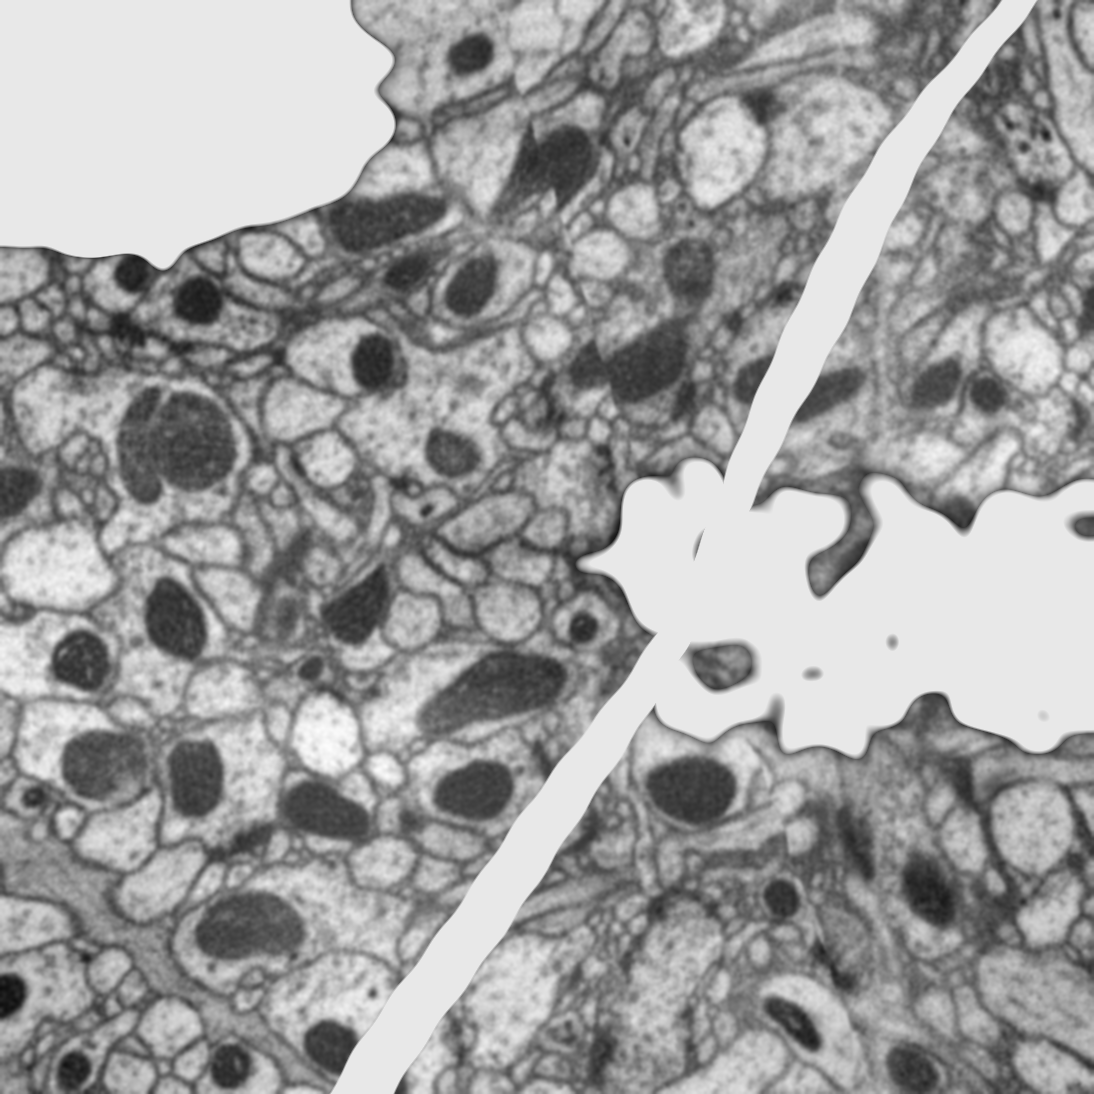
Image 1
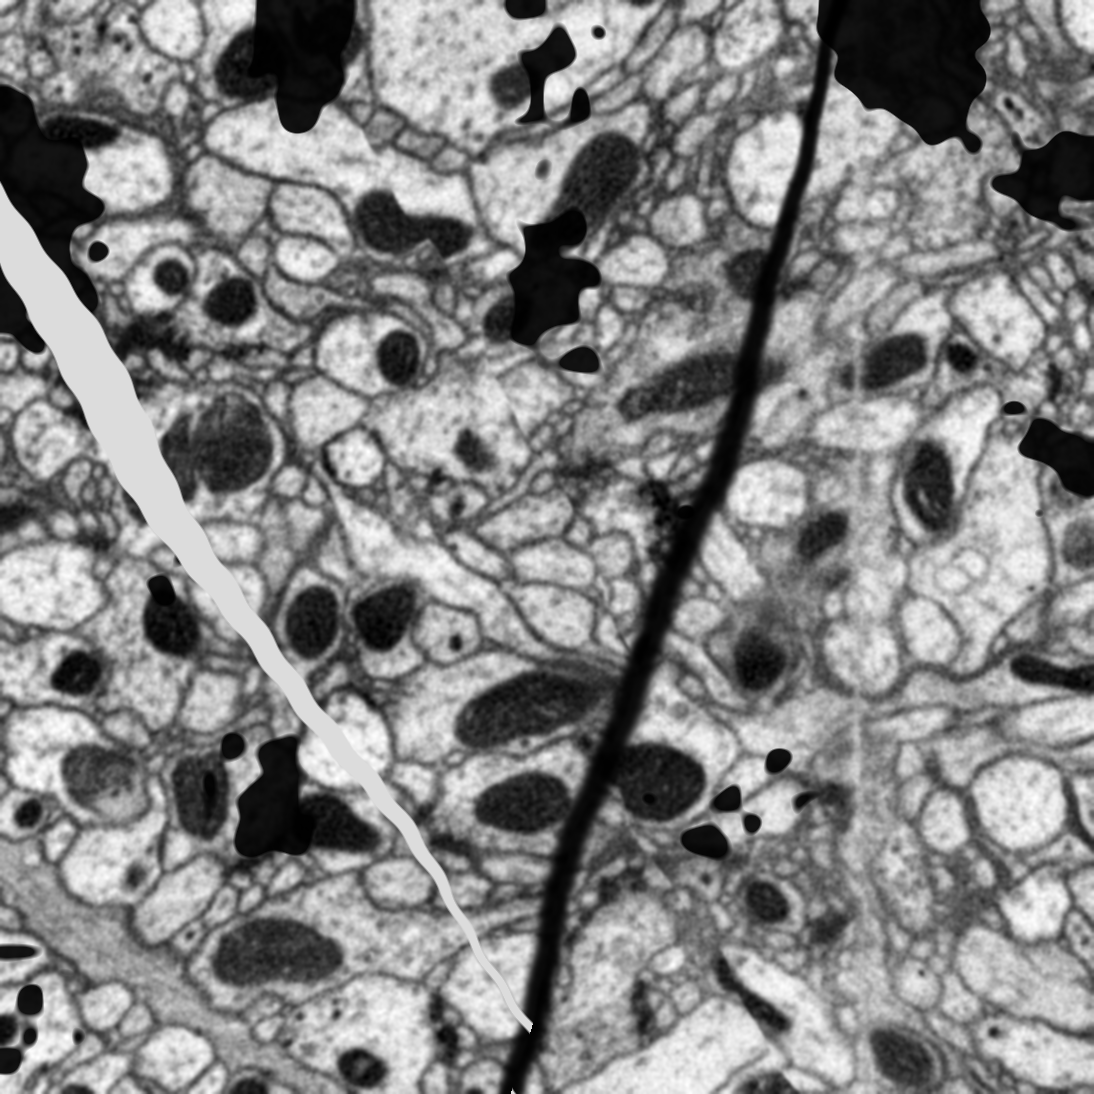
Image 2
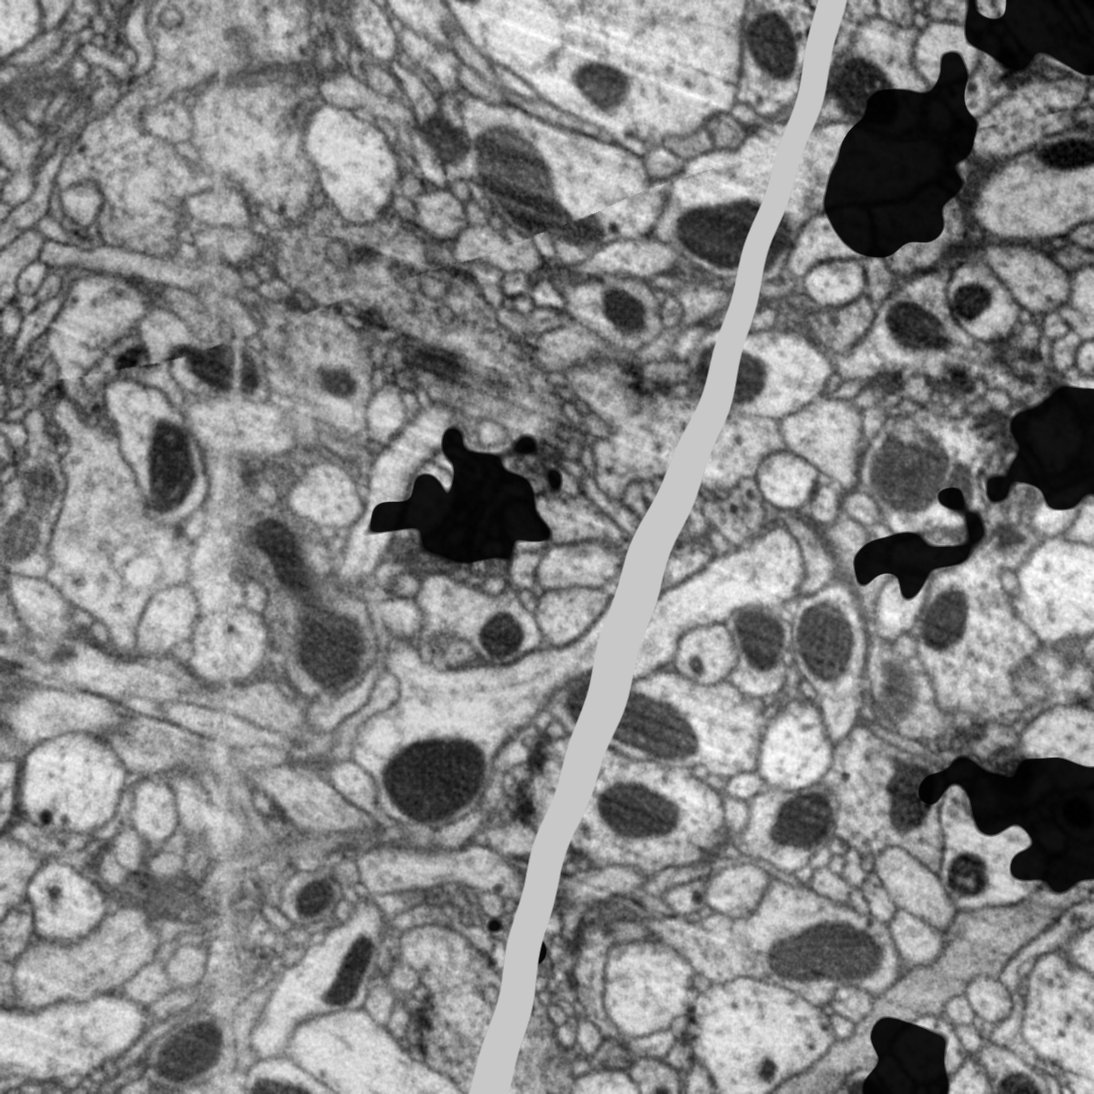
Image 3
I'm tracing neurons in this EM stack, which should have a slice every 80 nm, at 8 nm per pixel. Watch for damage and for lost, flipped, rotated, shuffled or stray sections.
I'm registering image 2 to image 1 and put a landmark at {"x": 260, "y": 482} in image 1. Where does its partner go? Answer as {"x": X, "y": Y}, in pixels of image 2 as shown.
{"x": 296, "y": 482}

